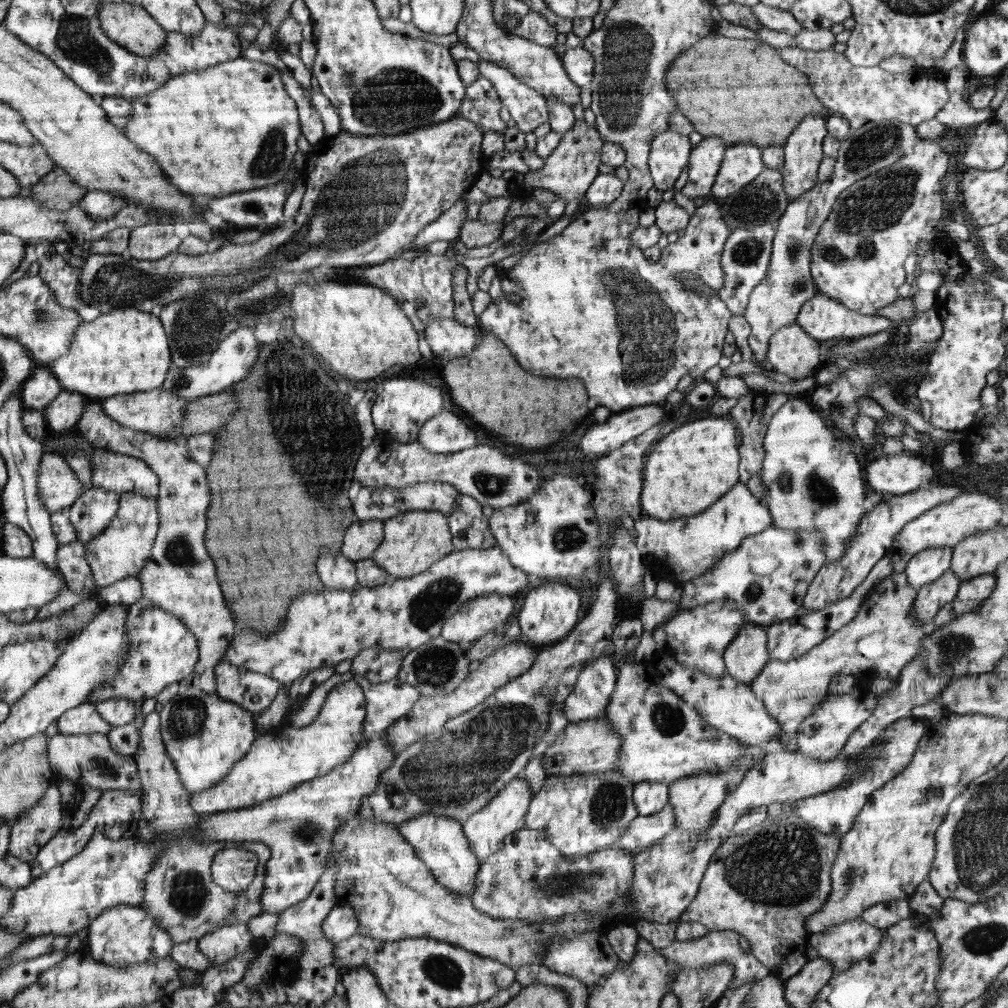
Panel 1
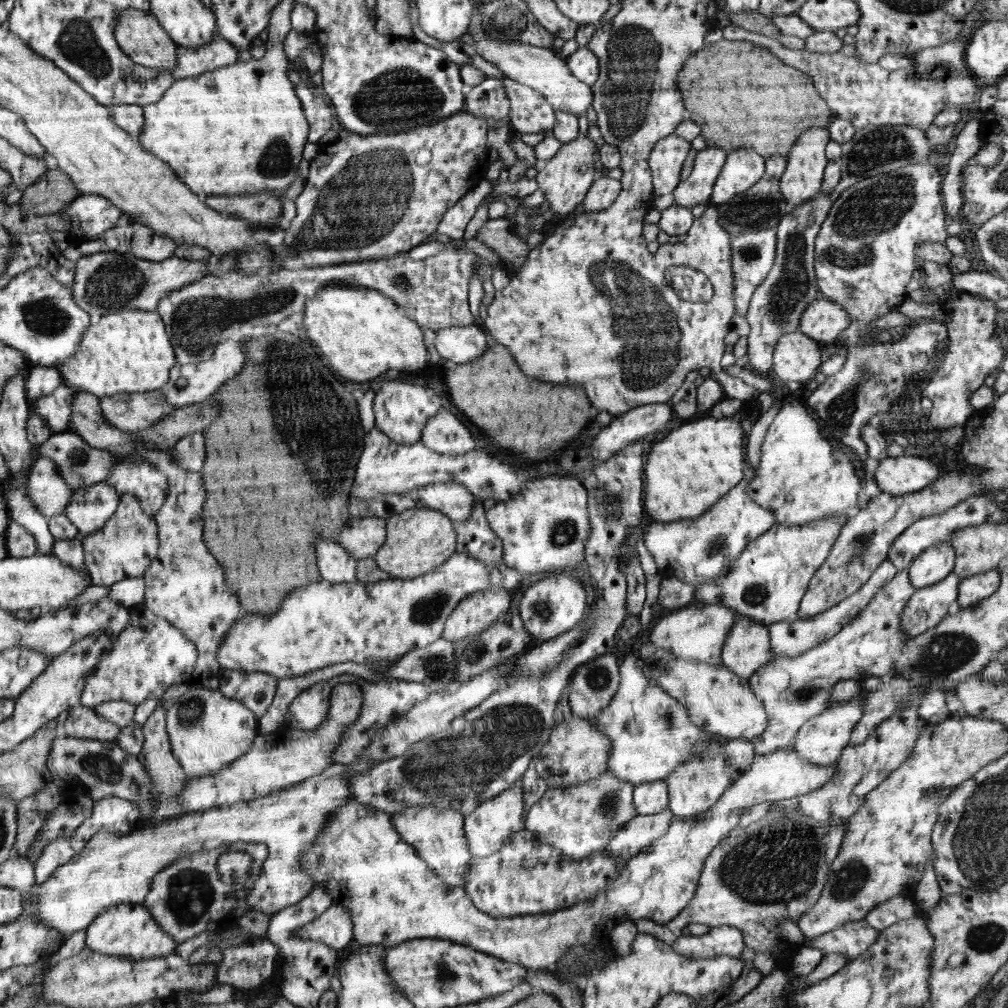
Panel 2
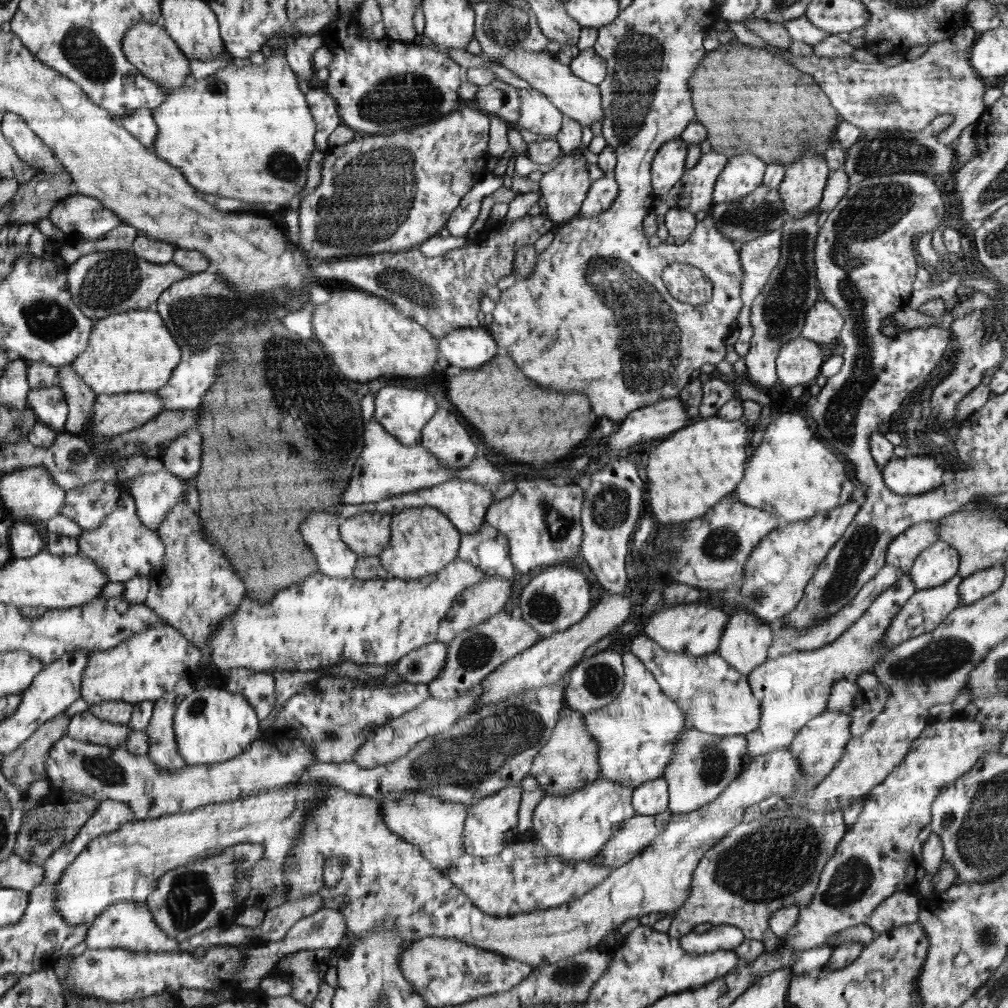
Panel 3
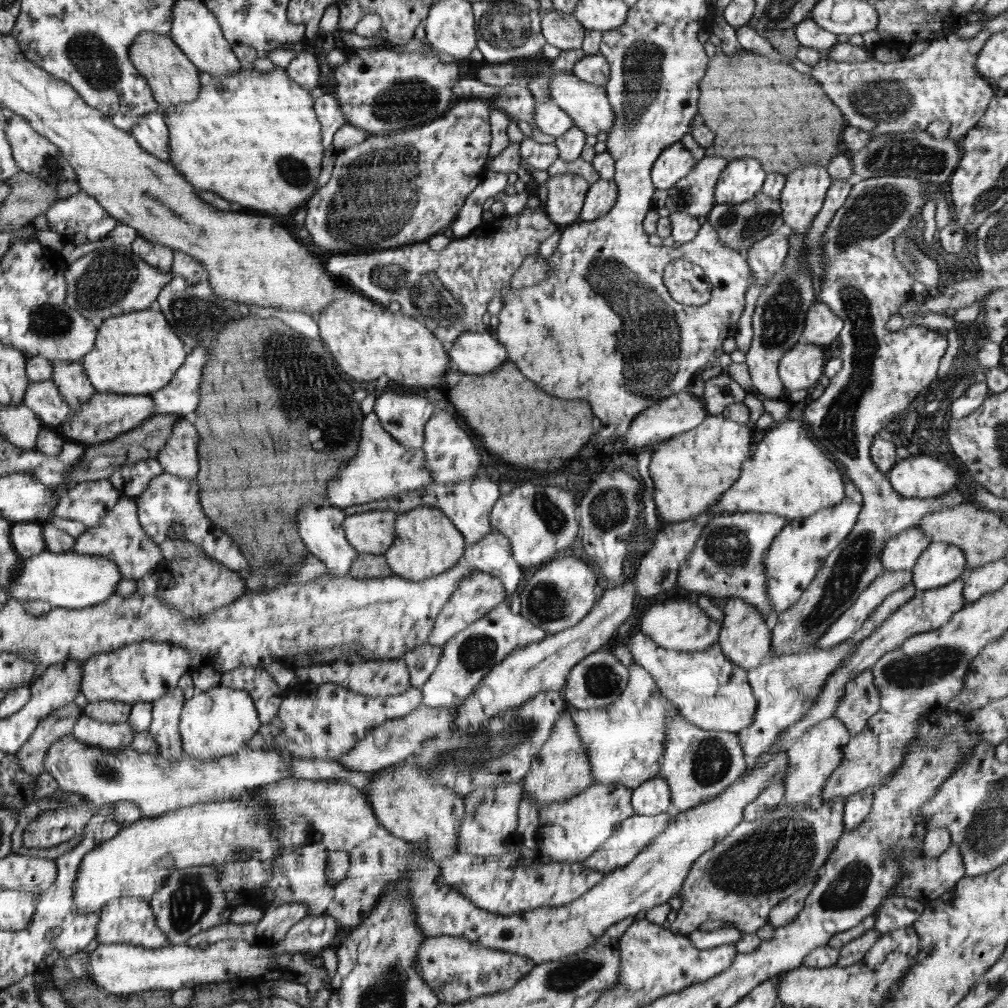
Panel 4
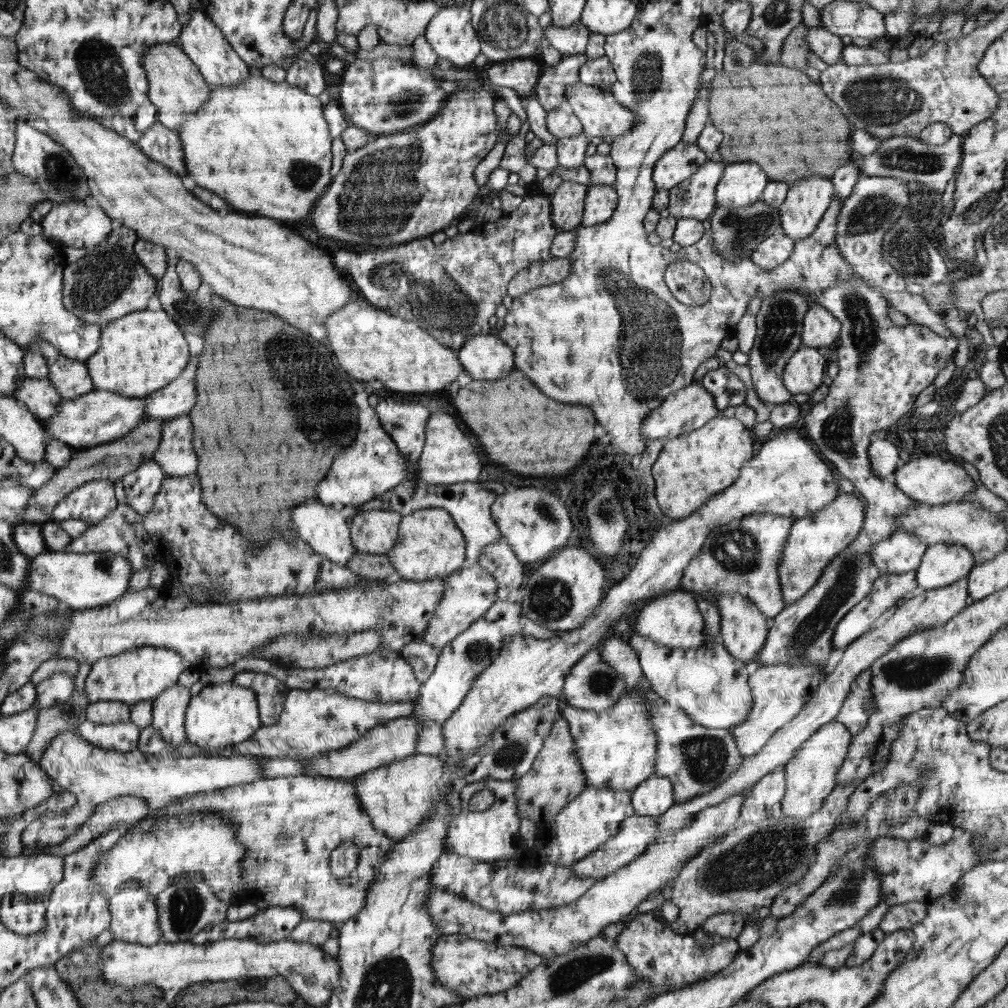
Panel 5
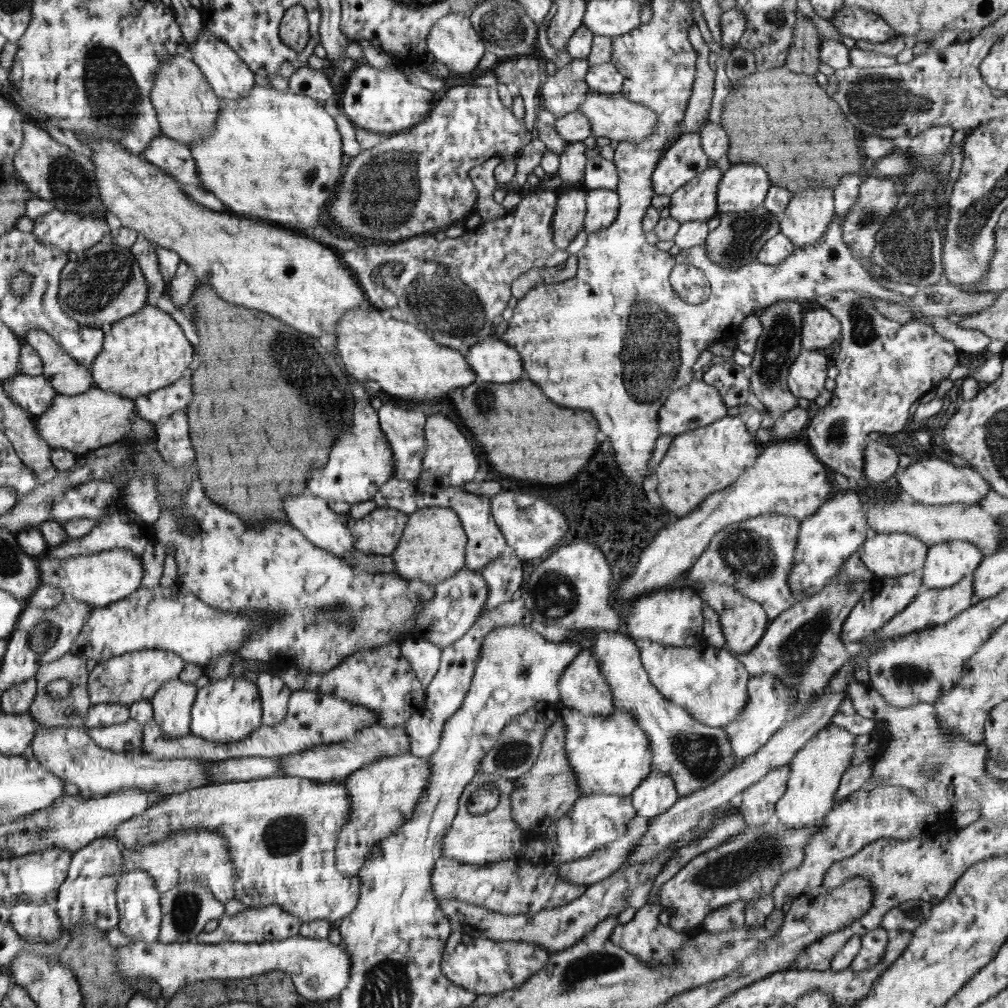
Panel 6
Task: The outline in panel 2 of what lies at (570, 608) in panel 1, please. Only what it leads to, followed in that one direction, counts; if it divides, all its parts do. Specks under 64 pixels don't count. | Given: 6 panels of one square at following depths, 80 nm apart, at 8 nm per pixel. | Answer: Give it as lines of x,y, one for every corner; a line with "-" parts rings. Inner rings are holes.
548,574
532,583
520,600
520,618
523,627
531,634
534,643
545,642
568,632
584,618
586,612
586,591
578,579
571,575

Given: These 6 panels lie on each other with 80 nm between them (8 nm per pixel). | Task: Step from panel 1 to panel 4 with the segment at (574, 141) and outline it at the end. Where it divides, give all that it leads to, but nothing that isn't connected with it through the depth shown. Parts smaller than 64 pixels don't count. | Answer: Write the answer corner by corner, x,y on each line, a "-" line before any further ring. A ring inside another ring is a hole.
572,173
549,176
545,209
549,219
563,229
580,220
589,185
584,177

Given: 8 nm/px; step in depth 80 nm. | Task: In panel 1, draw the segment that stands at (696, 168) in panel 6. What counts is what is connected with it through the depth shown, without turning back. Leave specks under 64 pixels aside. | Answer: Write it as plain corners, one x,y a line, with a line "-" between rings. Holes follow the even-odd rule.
666,129
651,142
648,164
654,188
660,191
674,190
674,183
684,166
689,164
692,144
688,135

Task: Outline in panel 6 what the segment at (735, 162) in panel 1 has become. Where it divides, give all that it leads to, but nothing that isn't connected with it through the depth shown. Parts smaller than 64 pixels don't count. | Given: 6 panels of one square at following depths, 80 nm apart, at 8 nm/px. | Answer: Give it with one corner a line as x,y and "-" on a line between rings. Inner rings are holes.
732,164
720,179
717,194
718,212
752,212
760,208
771,187
767,172
760,165

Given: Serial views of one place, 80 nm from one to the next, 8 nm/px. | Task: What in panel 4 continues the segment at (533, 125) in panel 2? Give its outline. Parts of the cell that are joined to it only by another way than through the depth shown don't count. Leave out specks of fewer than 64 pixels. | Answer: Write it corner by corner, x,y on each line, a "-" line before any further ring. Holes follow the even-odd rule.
536,101
534,112
533,122
542,139
553,140
575,125
554,101

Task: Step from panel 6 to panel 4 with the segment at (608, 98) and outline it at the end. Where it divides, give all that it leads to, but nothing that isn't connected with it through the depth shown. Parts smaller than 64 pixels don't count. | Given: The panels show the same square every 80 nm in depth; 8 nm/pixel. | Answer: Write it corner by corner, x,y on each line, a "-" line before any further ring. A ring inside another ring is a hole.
558,72
549,82
551,100
554,101
573,120
575,125
586,135
596,136
599,132
607,132
613,125
615,111
612,108
605,87
588,84
573,74

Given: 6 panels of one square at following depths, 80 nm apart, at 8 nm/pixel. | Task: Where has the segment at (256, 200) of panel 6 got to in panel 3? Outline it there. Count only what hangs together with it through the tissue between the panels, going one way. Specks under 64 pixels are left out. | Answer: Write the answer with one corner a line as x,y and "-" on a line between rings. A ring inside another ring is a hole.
280,48
273,49
273,53
268,58
265,58
264,70
242,70
238,68
233,62
210,74
207,78
202,80
192,79
183,87
174,89
169,92
169,95
163,99
160,106
156,110
152,110
153,119
157,124
157,139
153,142
153,152
155,152
168,164
176,164
176,168
180,172
184,172
184,176
188,176
188,180
192,180
192,186
198,192
210,192
210,194
220,194
226,198
236,198
236,200
248,200
248,202
260,202
268,210
274,208
284,208
288,206
288,202
292,200
294,194
304,189
306,180
308,180
308,159
312,154
311,147
315,146
315,132
318,130
315,125
315,119
312,116
310,105
308,104
305,93
298,87
298,80
292,72
291,66
288,66
286,54

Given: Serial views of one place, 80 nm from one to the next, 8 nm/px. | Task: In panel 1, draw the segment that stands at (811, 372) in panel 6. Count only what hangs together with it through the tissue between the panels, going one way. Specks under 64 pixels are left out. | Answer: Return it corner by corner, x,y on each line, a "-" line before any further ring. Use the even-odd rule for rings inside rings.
797,322
779,328
770,337
765,355
769,368
794,380
810,377
812,370
821,365
818,341

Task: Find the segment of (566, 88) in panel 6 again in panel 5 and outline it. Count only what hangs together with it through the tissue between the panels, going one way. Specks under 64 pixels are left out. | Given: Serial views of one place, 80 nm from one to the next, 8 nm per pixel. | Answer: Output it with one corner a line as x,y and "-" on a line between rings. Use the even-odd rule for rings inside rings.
585,53
565,54
554,66
544,66
533,92
546,111
565,106
565,88
580,82
580,66
587,59

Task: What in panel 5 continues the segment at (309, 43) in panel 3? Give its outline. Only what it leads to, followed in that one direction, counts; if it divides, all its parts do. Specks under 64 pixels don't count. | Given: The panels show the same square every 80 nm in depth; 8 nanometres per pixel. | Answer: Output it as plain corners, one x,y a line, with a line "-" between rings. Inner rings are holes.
296,59
286,71
285,82
296,85
312,96
318,96
326,88
323,69
323,64
316,59
310,60
310,62
304,59

